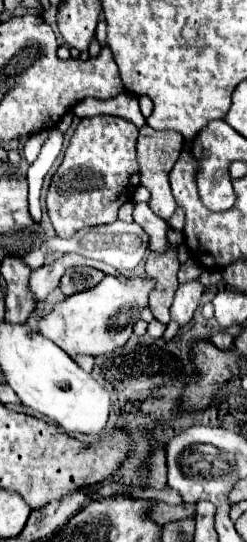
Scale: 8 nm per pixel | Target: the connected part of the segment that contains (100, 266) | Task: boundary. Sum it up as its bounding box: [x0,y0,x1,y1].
[30,254,129,302]

